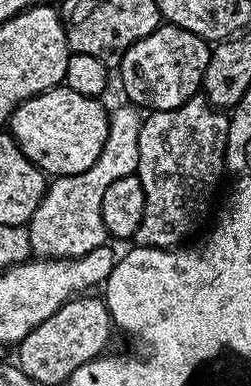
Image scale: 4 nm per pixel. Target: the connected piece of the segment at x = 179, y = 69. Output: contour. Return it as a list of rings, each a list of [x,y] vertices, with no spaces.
[[[160,23],[153,34],[133,42],[117,65],[123,92],[140,110],[164,112],[196,99],[203,86],[203,75],[209,66],[211,48],[208,41],[176,24]]]

